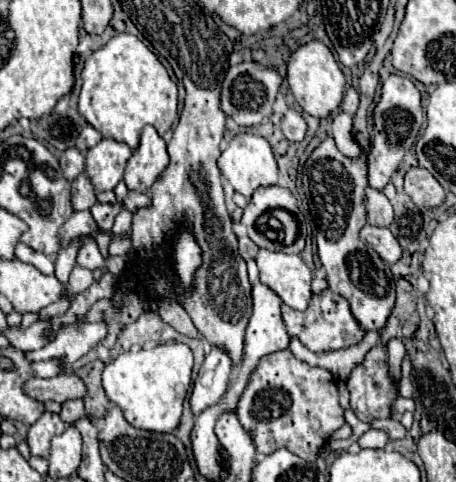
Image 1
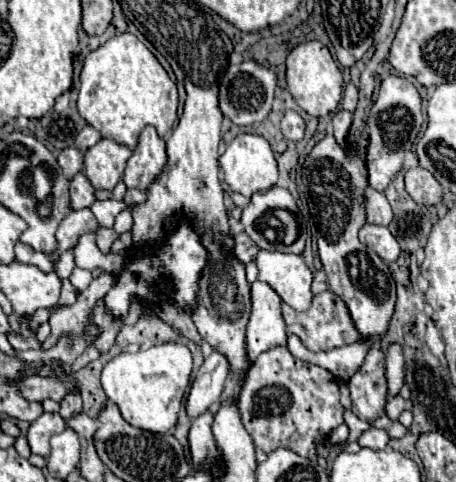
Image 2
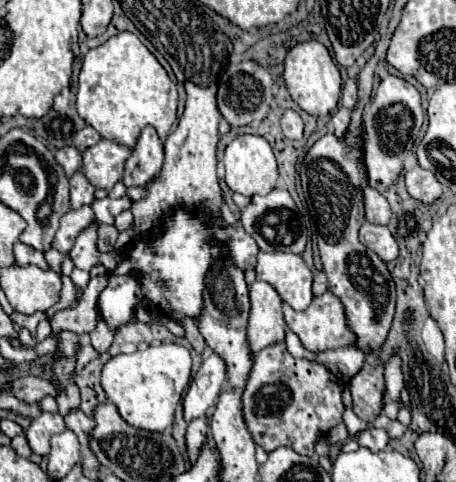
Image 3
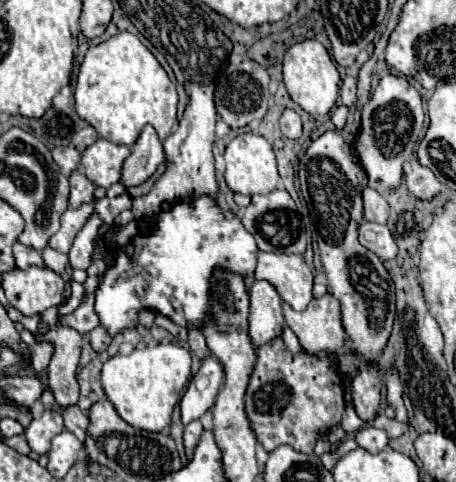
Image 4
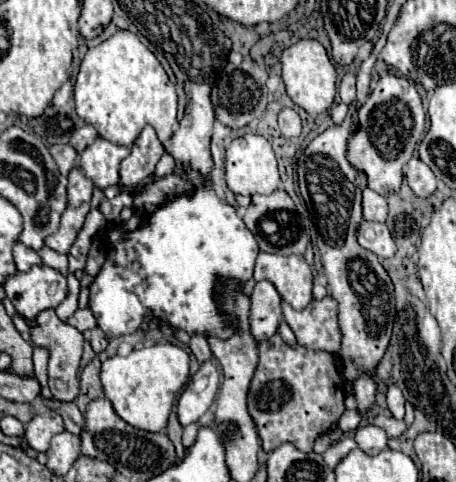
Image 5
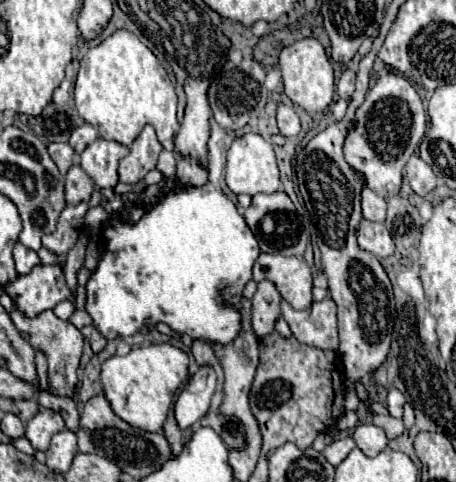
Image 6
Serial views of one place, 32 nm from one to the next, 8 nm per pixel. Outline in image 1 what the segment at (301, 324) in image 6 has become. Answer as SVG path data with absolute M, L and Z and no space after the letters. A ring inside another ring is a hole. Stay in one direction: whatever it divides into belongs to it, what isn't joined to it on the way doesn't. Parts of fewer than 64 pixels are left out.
M324 290L322 294L312 296L310 306L304 312L298 312L298 310L282 304L282 318L284 318L288 334L300 338L300 342L312 352L330 352L330 350L338 350L338 348L346 348L346 346L358 344L364 338L364 332L356 324L354 316L348 308L348 302L332 290Z

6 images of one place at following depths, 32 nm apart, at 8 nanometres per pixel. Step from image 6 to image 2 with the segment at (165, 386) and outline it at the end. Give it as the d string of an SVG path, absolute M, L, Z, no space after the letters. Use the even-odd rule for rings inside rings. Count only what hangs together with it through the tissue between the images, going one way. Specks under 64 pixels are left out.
M160 344L136 354L118 354L102 370L102 388L110 402L120 408L122 418L148 432L166 432L174 428L178 410L190 384L192 354L182 344Z

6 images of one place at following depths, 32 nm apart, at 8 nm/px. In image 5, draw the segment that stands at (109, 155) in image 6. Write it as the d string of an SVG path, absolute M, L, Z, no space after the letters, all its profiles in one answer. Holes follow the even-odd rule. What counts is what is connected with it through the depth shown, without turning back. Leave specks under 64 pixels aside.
M98 138L80 154L80 168L98 188L108 188L118 184L118 168L124 156L128 156L128 148Z

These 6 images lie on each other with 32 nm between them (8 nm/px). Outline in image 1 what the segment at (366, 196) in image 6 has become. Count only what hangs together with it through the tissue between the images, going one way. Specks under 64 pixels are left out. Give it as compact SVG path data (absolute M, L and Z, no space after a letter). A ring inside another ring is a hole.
M370 186L366 188L366 212L368 222L376 226L390 226L390 222L394 220L394 212L388 198L380 190L374 190Z

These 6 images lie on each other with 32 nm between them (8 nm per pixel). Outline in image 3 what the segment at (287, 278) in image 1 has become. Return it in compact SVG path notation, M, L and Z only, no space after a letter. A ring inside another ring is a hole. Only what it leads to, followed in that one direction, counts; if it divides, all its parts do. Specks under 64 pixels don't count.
M260 252L256 264L256 280L274 286L284 302L294 310L308 308L312 296L312 272L302 256L286 252Z

